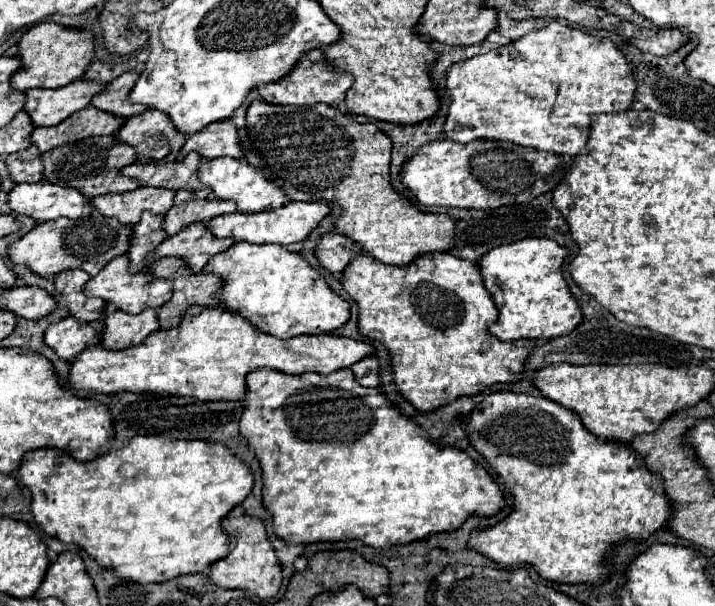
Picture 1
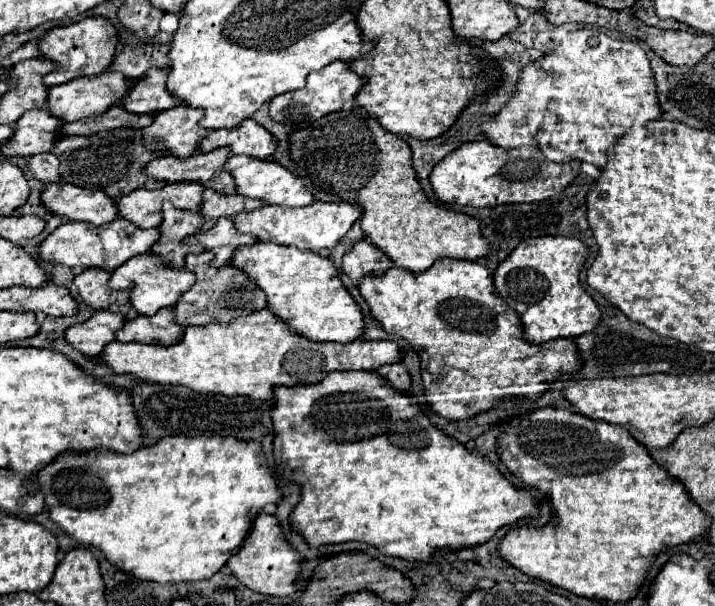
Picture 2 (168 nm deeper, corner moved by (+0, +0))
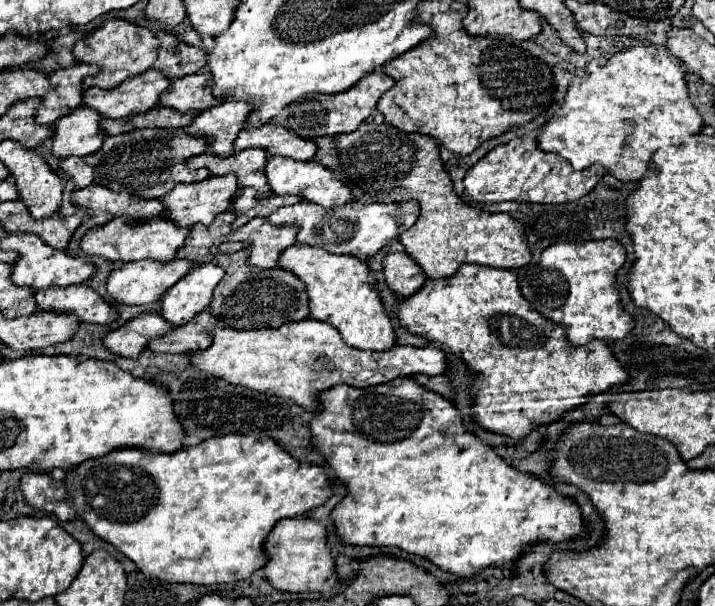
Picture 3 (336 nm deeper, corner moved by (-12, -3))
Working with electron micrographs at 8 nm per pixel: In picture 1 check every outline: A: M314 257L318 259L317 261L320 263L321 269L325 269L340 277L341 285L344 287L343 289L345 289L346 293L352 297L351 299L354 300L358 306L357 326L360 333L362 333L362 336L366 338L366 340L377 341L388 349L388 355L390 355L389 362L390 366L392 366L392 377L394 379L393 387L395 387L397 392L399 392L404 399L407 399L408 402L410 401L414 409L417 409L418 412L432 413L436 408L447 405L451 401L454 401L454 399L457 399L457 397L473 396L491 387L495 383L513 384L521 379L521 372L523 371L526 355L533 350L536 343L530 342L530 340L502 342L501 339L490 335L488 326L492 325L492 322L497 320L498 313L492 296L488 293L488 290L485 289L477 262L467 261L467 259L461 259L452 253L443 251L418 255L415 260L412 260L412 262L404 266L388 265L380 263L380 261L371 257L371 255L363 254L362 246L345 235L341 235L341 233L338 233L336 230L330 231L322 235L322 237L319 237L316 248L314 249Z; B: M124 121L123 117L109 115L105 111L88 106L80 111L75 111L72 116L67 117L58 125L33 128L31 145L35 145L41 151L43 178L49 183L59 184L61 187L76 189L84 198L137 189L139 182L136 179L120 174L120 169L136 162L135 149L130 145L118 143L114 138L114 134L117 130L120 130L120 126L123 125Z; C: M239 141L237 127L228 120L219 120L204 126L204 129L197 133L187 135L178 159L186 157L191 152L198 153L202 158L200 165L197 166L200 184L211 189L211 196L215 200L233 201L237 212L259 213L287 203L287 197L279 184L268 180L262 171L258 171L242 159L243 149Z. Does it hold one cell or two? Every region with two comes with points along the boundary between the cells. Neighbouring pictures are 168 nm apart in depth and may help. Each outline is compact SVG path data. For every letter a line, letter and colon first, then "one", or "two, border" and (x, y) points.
A: two, border (362, 254), (354, 256), (339, 275)
B: two, border (113, 135), (88, 136), (55, 146), (42, 155)
C: two, border (202, 159), (211, 159), (217, 156), (232, 156), (241, 159)

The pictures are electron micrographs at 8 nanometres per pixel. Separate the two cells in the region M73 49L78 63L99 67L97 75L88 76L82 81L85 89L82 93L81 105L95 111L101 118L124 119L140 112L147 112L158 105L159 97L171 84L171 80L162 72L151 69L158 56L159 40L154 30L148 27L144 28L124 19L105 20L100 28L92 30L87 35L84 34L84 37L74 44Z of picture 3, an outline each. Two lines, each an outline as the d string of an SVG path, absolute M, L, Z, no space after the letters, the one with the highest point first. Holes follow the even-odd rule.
M124 19L105 20L100 28L79 39L73 46L73 53L78 63L99 67L99 73L84 78L83 87L96 86L102 89L115 88L132 76L147 72L154 65L158 56L159 40L154 30L138 26Z
M148 69L143 74L124 80L122 84L115 86L115 88L102 89L96 86L85 88L81 97L81 105L91 111L95 111L101 118L124 119L155 108L159 103L159 97L163 95L164 90L170 84L171 80L162 74L162 72Z

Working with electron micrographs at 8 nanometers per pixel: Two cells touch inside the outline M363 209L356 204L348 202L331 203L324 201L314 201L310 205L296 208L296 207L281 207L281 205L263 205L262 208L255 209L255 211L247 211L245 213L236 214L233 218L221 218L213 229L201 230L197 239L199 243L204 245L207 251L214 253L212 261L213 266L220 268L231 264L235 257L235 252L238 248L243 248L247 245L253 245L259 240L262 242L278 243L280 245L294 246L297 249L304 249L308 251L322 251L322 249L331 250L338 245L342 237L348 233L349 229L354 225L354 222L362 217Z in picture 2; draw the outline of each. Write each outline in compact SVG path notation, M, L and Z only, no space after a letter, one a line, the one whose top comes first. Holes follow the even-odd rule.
M316 200L314 203L300 208L265 204L262 208L255 209L255 211L236 214L233 221L240 233L258 237L258 240L262 242L294 246L297 249L318 253L322 249L331 250L336 247L340 239L354 225L354 222L362 217L362 214L362 207L356 204L348 202L324 203L324 201Z
M233 218L219 219L213 229L202 229L197 239L207 251L215 254L212 263L217 268L231 264L238 248L253 245L259 241L258 237L240 233L239 229L235 227Z

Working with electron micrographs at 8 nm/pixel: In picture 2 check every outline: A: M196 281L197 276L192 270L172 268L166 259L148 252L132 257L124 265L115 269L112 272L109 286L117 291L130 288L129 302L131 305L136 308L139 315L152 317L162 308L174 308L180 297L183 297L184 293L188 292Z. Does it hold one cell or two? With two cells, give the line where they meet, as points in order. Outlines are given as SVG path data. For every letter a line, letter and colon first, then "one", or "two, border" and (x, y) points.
A: one

